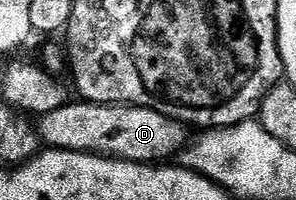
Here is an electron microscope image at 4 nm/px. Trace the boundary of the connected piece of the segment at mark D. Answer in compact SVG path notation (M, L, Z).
M80 100L79 105L69 103L52 113L44 113L38 118L37 128L44 146L52 149L68 149L78 153L97 153L101 157L116 157L118 161L142 161L163 163L174 155L182 154L188 144L188 126L156 109L140 105L98 105L92 101Z

